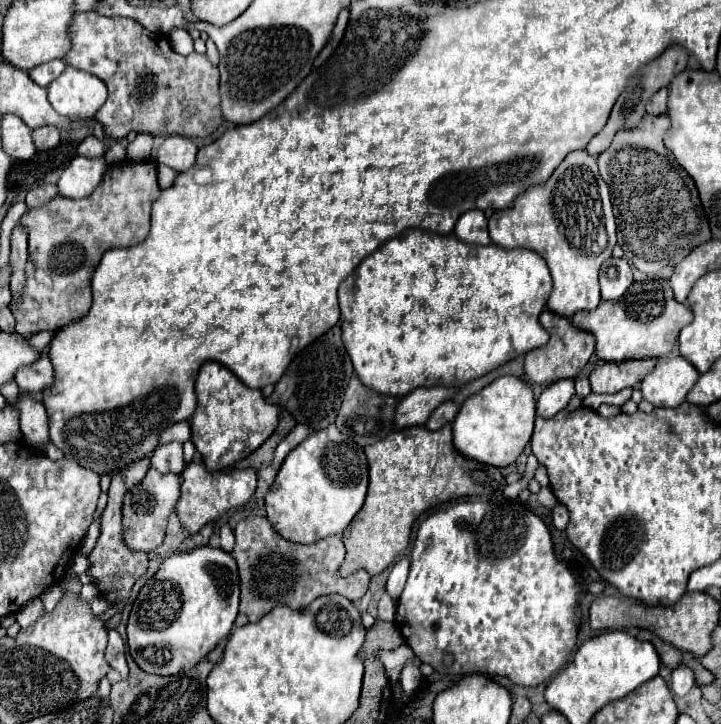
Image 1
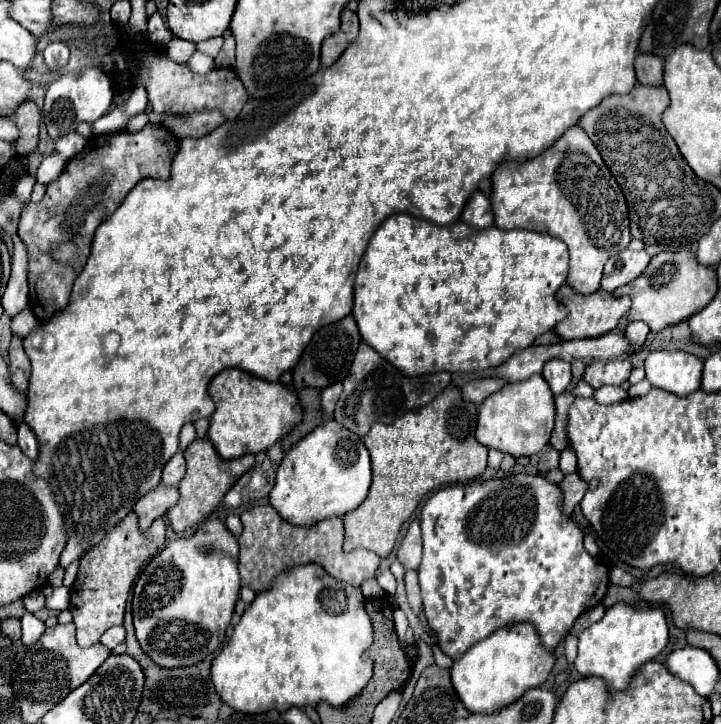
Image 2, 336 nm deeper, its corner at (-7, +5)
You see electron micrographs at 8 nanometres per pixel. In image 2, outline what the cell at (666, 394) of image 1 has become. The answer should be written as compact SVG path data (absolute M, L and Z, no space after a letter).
M656 350L646 358L646 378L656 388L688 396L700 388L702 360L688 352Z

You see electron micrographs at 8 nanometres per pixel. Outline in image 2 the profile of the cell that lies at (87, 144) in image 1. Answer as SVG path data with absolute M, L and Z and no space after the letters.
M74 132L74 134L58 138L54 144L54 152L60 154L62 158L70 160L80 152L80 148L84 148L84 144L86 144L86 138L82 138L78 132Z

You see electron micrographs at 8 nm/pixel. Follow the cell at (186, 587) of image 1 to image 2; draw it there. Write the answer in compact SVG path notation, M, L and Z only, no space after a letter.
M206 520L190 538L170 542L140 574L132 614L142 650L164 668L192 666L226 638L240 594L238 542L222 520Z

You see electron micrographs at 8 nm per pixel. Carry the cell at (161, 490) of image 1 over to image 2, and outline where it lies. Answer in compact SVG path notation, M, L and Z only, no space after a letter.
M158 484L152 492L142 496L134 506L134 514L138 516L140 530L146 532L150 524L158 516L162 516L168 508L172 508L176 502L178 502L178 488L164 486L164 484Z

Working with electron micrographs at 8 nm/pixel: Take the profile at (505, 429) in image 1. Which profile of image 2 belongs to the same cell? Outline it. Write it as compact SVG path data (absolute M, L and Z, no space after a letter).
M534 374L528 380L506 384L480 404L476 440L486 448L494 448L512 456L534 456L550 442L554 416L554 394L546 380L540 374Z

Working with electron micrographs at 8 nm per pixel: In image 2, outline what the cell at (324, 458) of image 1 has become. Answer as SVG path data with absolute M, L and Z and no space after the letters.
M326 420L284 456L276 470L276 484L270 490L270 504L284 520L296 526L312 526L318 520L344 516L358 508L368 496L370 480L370 456L360 436L334 420Z

